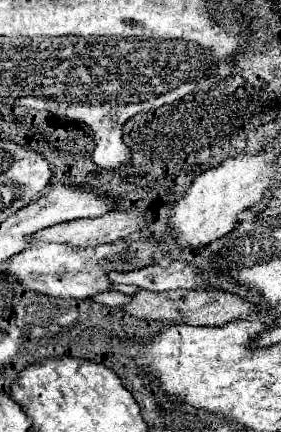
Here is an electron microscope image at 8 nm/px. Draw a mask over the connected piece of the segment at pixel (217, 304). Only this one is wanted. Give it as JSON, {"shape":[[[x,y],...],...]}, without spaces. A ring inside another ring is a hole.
{"shape":[[[140,289],[132,295],[132,301],[126,303],[124,307],[120,307],[122,311],[138,317],[138,319],[156,319],[156,321],[172,321],[172,323],[188,323],[188,325],[206,325],[206,327],[220,327],[228,321],[252,315],[256,309],[252,303],[248,303],[246,299],[234,295],[234,293],[224,293],[224,291],[192,291],[192,289],[176,289],[176,291],[164,291],[164,293],[156,293],[156,291],[148,291],[148,289]]]}

